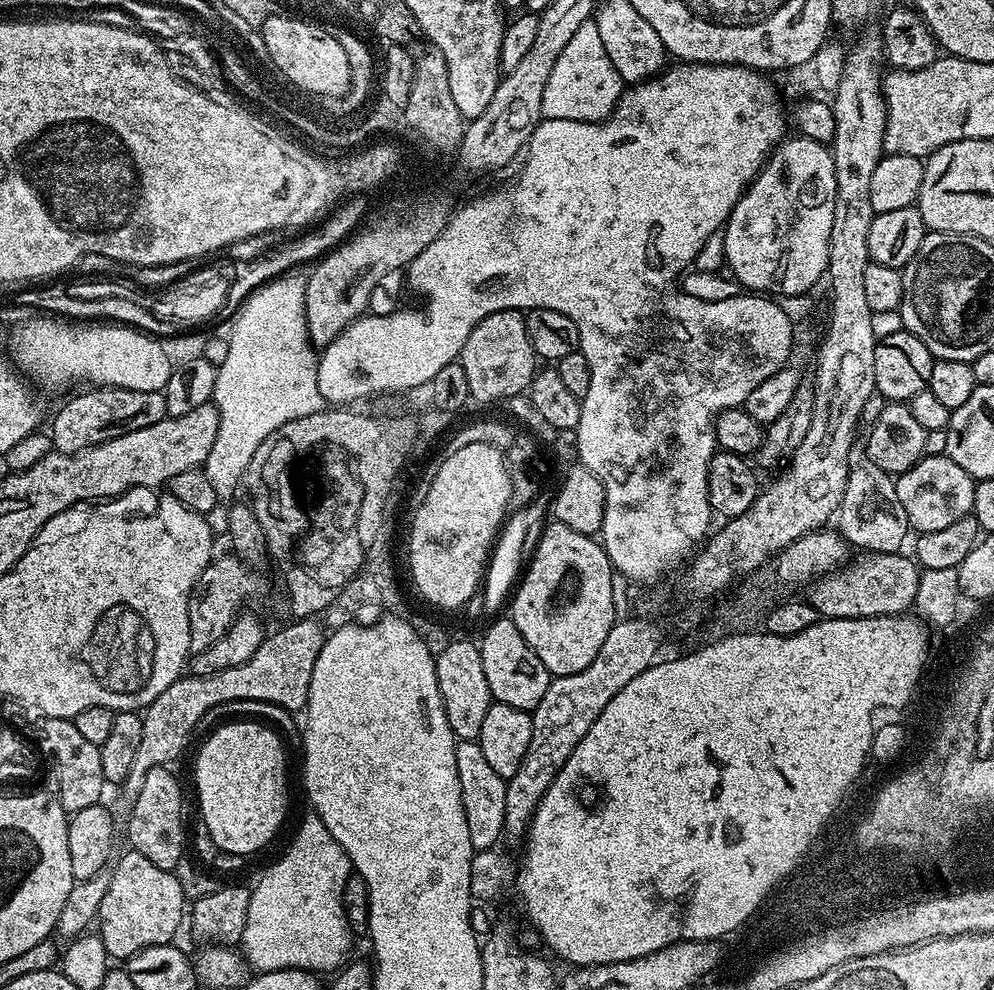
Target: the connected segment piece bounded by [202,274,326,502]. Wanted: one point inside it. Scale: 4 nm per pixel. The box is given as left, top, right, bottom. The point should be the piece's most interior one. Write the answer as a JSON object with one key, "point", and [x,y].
{"point":[269,377]}

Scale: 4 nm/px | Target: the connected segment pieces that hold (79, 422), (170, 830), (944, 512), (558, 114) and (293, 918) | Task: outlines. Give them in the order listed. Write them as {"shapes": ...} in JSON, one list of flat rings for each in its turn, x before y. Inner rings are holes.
{"shapes":[[[92,386,89,392,80,392,72,396,56,412,52,420,52,444,57,452,77,452,93,448,95,444,101,444,107,440,118,438,130,430,142,430,142,426,154,426,154,422,162,422,168,416,166,410,166,398,163,392,143,392,142,390,126,390,125,388,106,388]],[[155,767,146,772,142,787,131,801,132,813,128,816,128,840,131,851,138,852,154,862,162,870,171,872,179,869,180,859,184,856,184,828,182,826,182,790,179,782,172,777,169,767]],[[925,456,913,468,895,477,898,499,908,519,913,533,943,530,944,527,958,522,958,518,969,515,974,506,977,481,973,480,958,462,949,456]],[[589,22,574,30,574,38,566,42,566,50,558,54,558,62,554,62,554,70,550,70,550,78,546,82,546,90,542,94,542,116,545,120,604,120,620,101,622,81,618,70,614,70,614,62,610,62,610,54,606,54,606,46,602,46,602,38,598,34,598,26]],[[308,814,308,817,297,826,296,837,289,842,284,856,278,857,261,874,256,885,251,885,246,926,238,941,247,967,256,968,252,970,257,973,273,972,283,968,303,968,313,974,335,973,349,959,348,947,354,939,354,933,346,922,342,902,344,887,353,872,346,850,342,850,342,846,332,837,330,830,326,830,322,818]]]}

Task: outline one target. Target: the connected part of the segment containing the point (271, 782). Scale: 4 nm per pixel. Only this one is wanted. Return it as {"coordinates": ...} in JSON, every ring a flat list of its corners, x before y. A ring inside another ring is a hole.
{"coordinates":[[236,720,210,733,196,756,196,796,200,799,199,819,222,851,248,858,251,852,266,847,283,826,288,812,288,760,279,734,252,720]]}

